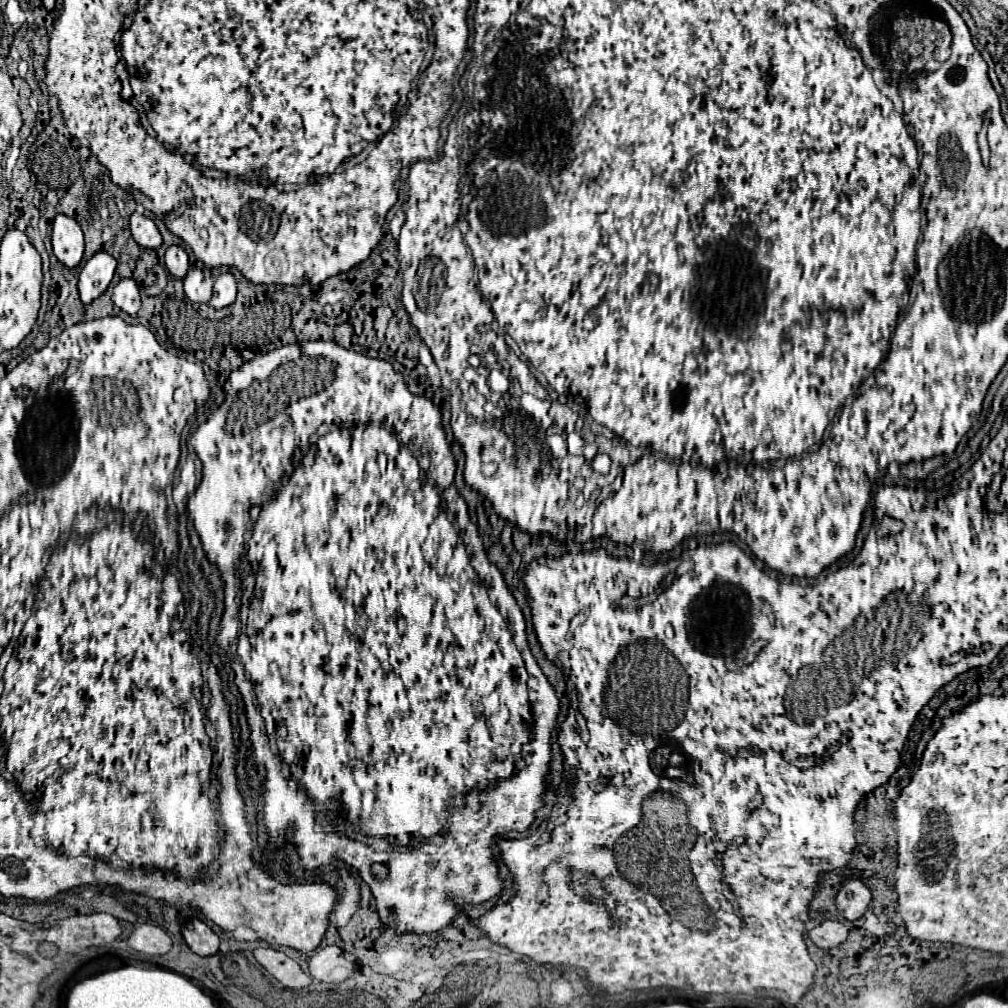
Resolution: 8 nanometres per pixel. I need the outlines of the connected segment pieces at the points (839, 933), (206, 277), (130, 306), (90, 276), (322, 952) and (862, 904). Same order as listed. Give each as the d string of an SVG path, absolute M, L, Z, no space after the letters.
M826 920L820 926L816 926L814 930L810 930L810 940L818 948L824 948L824 950L844 944L846 938L848 938L848 928L838 920Z
M192 268L184 278L184 292L192 302L208 302L212 296L212 276L204 270Z
M126 278L126 280L120 280L116 286L114 286L114 292L112 292L112 302L128 312L130 316L136 316L136 312L140 310L140 290L136 286L134 280Z
M98 252L86 262L86 266L80 272L80 280L78 280L80 298L84 304L90 304L94 298L106 292L116 272L116 264L118 262L114 260L114 256L106 252Z
M338 946L318 948L308 960L308 968L316 980L332 984L340 984L354 974L354 964L344 958L344 952Z
M856 878L846 880L836 896L838 912L850 922L862 918L862 914L870 906L870 902L872 902L872 892L868 890L868 886L862 880L856 880Z

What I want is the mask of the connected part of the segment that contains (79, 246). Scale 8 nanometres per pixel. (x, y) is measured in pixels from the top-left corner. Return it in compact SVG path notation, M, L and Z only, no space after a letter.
M58 214L52 222L54 256L68 268L76 268L84 256L84 236L74 218Z

